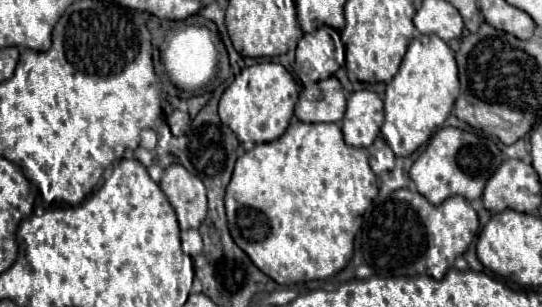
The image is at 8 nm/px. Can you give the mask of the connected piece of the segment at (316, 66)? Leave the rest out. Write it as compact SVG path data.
M323 25L300 39L295 51L293 70L304 84L328 79L344 63L345 47L340 33Z

